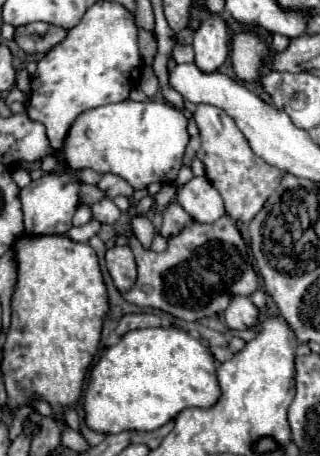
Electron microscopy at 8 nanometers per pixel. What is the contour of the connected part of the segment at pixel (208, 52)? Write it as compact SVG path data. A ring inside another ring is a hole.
M210 16L202 26L194 32L194 64L204 72L216 72L228 58L228 28L224 18Z

